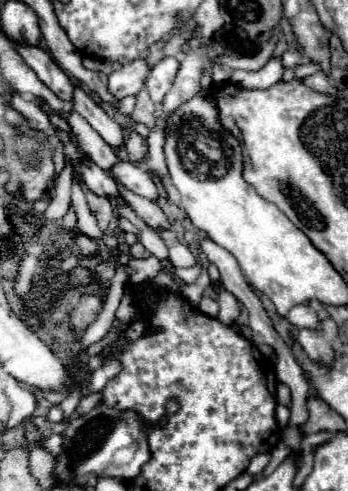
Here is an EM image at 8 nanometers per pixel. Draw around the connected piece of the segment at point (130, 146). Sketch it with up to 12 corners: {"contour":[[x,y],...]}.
{"contour":[[137,132],[125,138],[127,158],[143,162],[147,156],[145,138]]}

